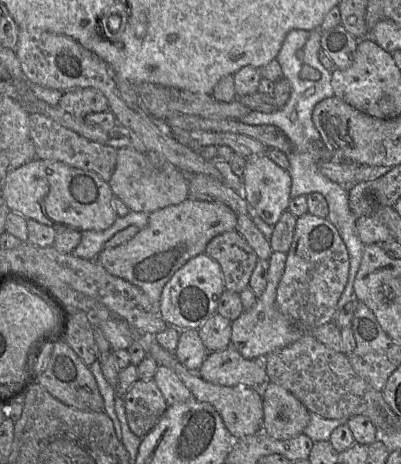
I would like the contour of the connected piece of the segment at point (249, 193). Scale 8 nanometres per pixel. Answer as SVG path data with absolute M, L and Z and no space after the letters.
M252 154L246 158L242 176L242 194L251 212L273 226L281 214L288 210L291 177L265 154Z

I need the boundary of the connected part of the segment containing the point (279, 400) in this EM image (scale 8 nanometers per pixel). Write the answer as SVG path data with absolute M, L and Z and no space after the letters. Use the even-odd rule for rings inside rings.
M274 382L265 384L262 403L262 431L273 439L291 439L303 433L310 421L310 412L305 405Z

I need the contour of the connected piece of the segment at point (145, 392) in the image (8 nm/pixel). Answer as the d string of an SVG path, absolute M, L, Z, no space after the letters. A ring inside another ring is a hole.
M153 378L135 381L126 392L124 403L128 426L140 438L157 424L168 407Z

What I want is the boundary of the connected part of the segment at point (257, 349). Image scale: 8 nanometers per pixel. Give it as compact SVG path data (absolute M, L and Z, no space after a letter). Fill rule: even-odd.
M272 251L269 258L267 285L263 293L257 297L255 304L244 310L239 317L232 321L231 345L249 360L263 360L273 351L281 349L297 341L307 331L293 325L279 310L276 304L276 291L283 275L286 262L286 253Z

